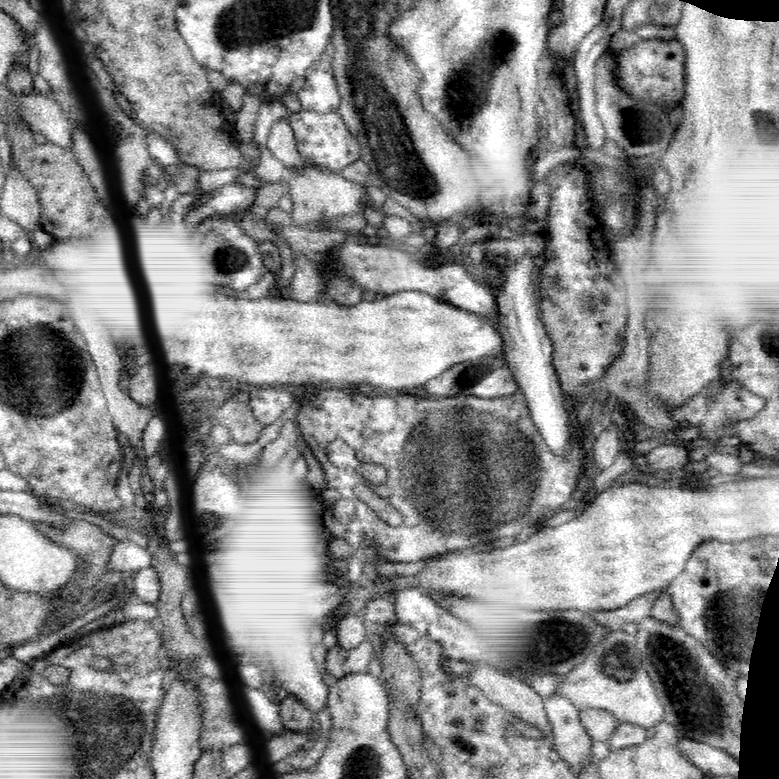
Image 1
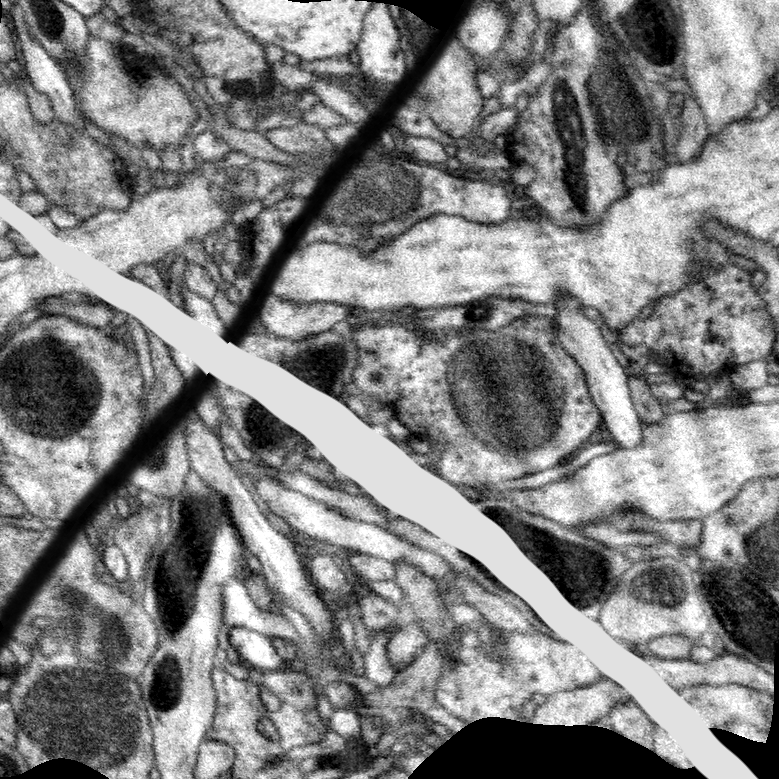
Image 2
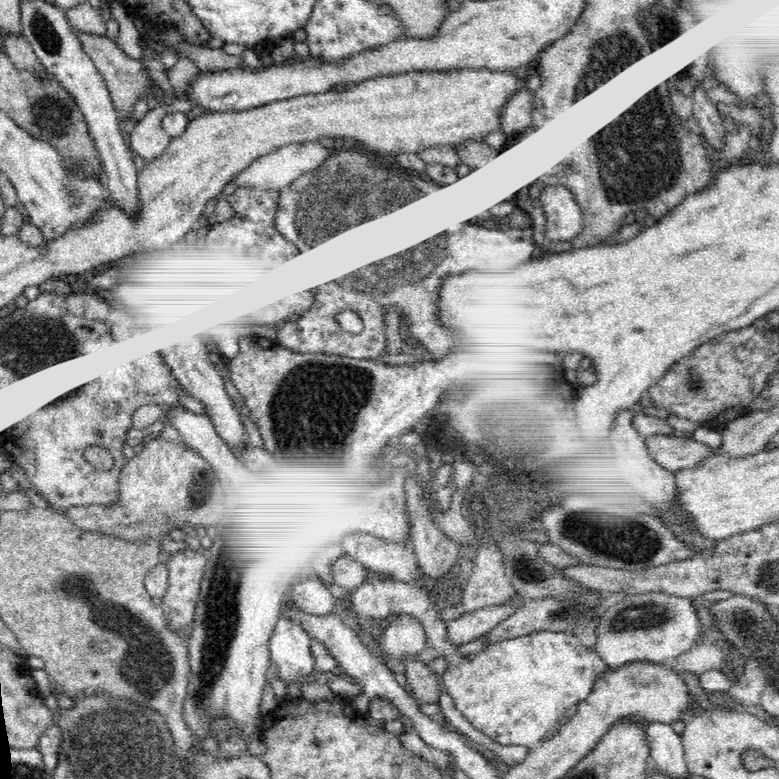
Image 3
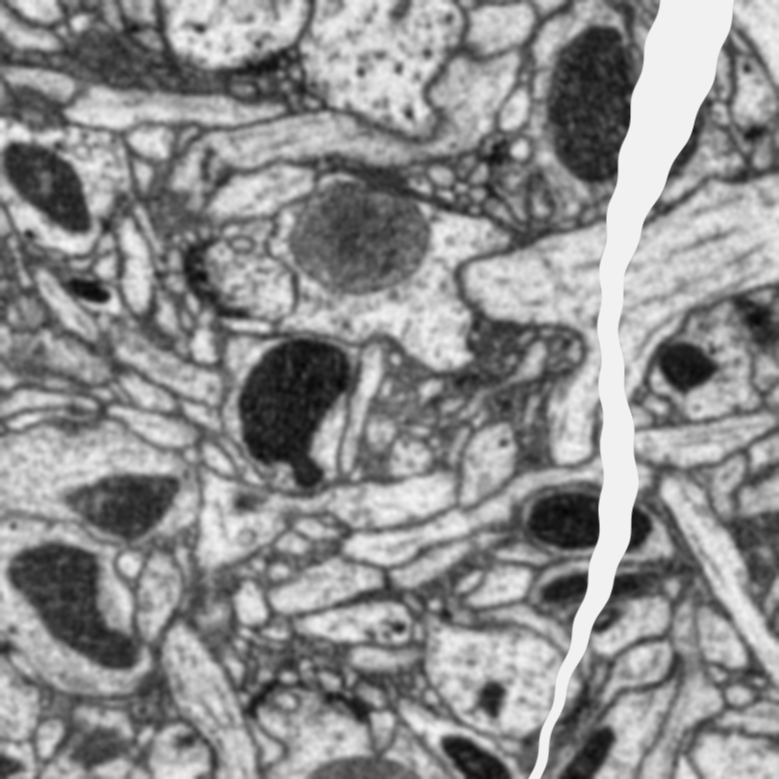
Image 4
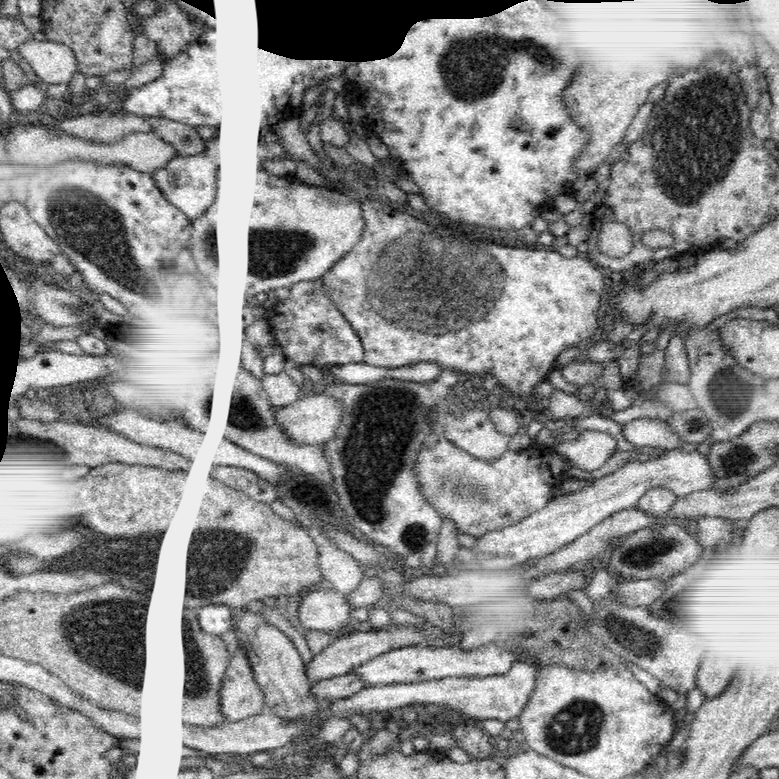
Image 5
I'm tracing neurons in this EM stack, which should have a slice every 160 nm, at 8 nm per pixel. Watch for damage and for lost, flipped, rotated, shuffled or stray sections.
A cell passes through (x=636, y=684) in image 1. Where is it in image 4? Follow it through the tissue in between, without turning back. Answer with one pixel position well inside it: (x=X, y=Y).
(x=612, y=628)

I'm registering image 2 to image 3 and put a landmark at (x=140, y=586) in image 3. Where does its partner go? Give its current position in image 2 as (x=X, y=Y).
(x=95, y=567)

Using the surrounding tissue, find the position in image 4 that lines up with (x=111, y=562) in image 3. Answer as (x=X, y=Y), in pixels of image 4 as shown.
(x=88, y=541)

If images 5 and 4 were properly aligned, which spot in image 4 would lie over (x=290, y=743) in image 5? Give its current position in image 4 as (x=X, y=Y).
(x=191, y=697)

